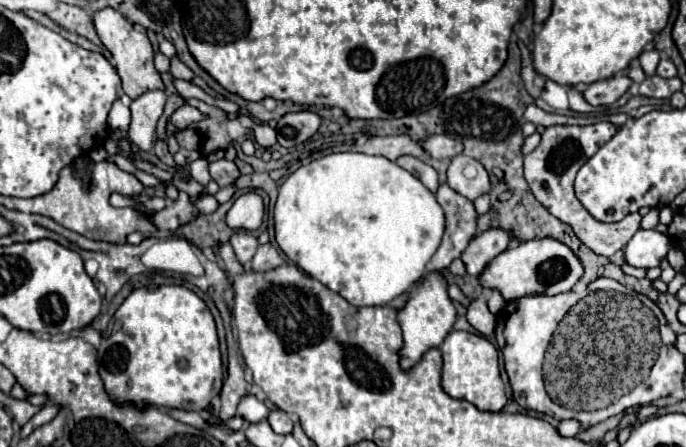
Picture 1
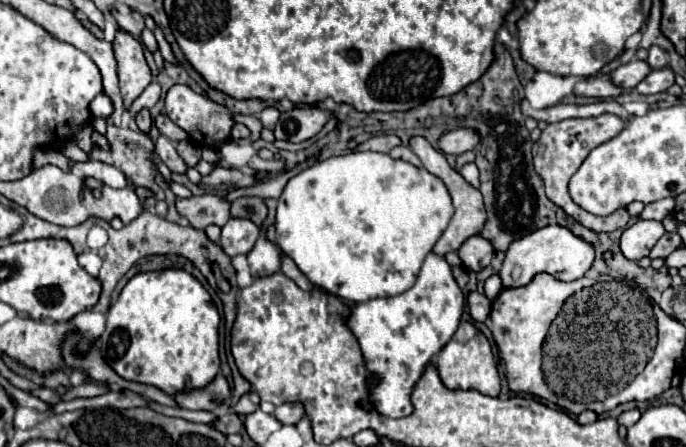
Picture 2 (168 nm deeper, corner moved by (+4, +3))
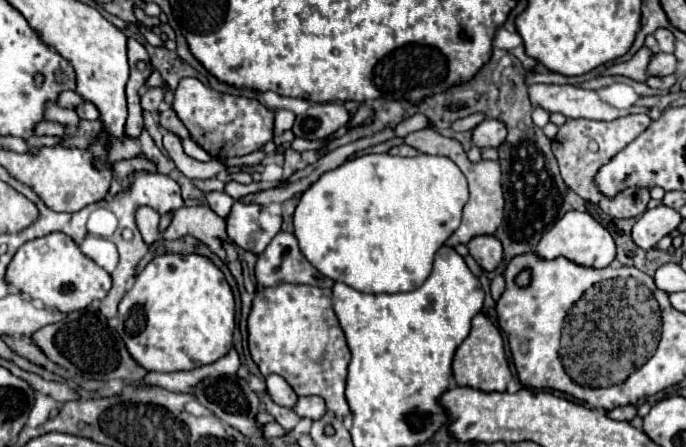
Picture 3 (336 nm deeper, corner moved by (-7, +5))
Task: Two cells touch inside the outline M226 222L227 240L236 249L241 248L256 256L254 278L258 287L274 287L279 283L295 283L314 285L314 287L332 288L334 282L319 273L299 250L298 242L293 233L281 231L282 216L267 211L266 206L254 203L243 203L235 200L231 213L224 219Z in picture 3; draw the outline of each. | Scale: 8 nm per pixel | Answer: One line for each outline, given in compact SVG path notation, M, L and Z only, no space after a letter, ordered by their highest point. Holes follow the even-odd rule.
M235 200L231 213L224 219L227 240L255 256L263 253L273 237L279 233L282 216L267 211L266 206Z
M279 230L263 253L256 256L254 278L258 287L274 287L279 283L314 285L332 288L334 282L319 273L299 250L293 233Z

